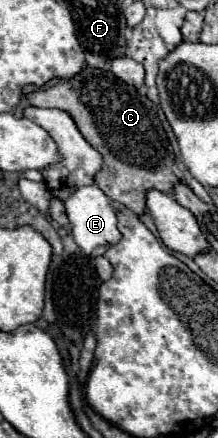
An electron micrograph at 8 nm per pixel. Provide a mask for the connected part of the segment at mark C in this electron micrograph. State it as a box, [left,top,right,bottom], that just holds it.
[24,66,178,214]

